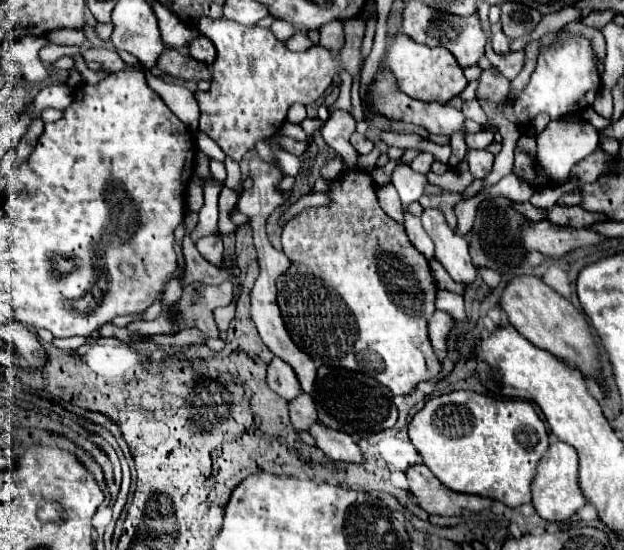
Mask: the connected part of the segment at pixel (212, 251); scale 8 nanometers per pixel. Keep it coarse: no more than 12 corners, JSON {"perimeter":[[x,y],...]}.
{"perimeter":[[220,236],[198,240],[198,252],[216,268],[224,268]]}

